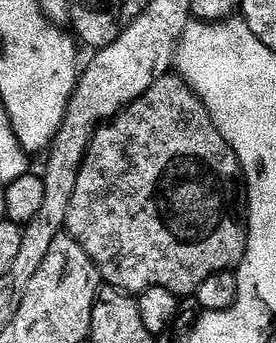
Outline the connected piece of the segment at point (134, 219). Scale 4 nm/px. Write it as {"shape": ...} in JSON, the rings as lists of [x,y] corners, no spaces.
{"shape":[[[179,76],[157,77],[156,82],[144,95],[125,107],[110,124],[101,125],[96,130],[87,158],[77,176],[74,194],[70,199],[70,208],[66,212],[67,237],[82,244],[86,256],[94,260],[101,279],[113,290],[122,290],[126,294],[139,296],[142,291],[150,288],[166,288],[178,296],[195,295],[207,277],[224,271],[235,271],[244,260],[244,253],[248,247],[248,231],[245,223],[241,219],[239,222],[235,212],[232,211],[236,206],[236,178],[238,182],[241,174],[242,167],[238,156],[214,124],[210,112],[202,104],[200,97]]]}

